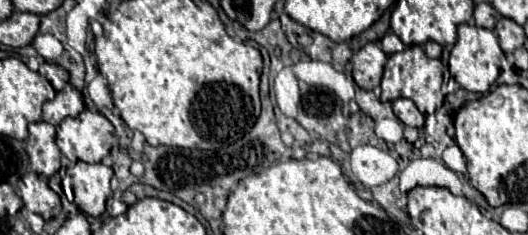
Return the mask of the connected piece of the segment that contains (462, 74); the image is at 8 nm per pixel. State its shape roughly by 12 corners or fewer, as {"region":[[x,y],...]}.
{"region":[[458,26],[448,60],[464,90],[484,94],[505,53],[492,30]]}

